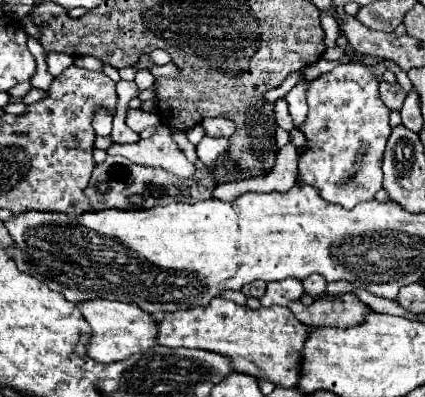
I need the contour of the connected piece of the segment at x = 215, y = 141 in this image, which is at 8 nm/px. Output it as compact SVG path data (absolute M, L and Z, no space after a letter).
M205 136L195 148L197 148L197 158L203 164L211 164L225 152L227 138L209 138L209 136Z

